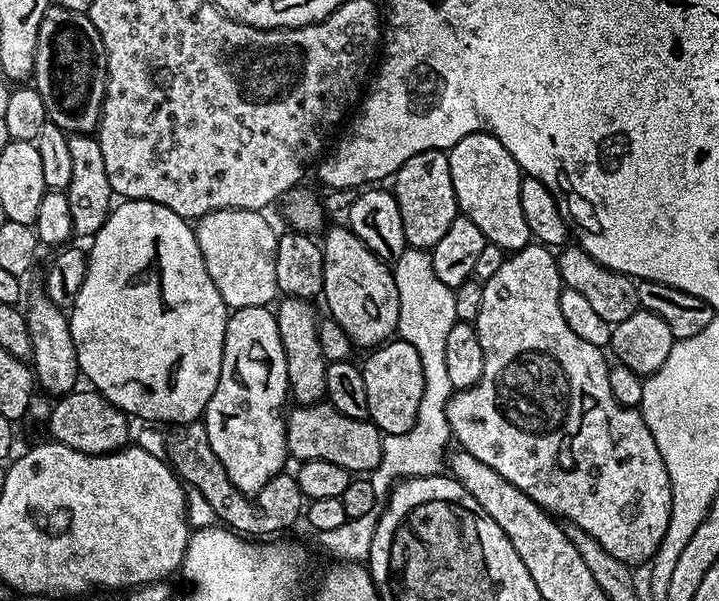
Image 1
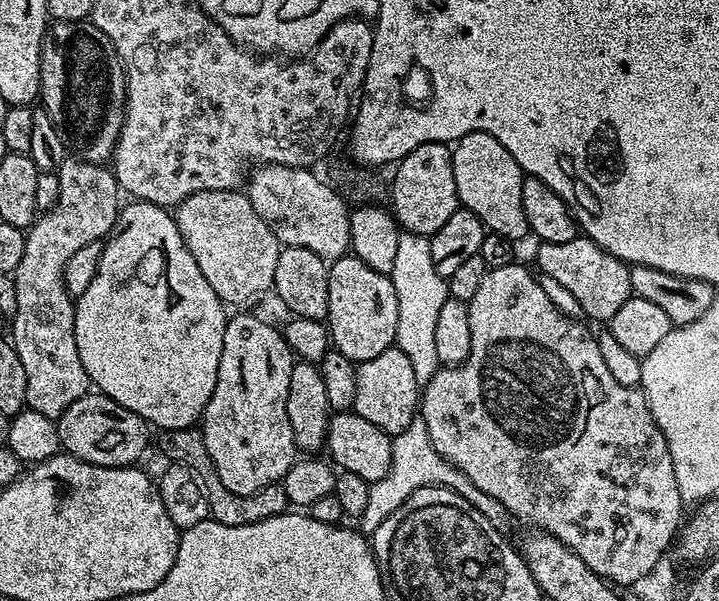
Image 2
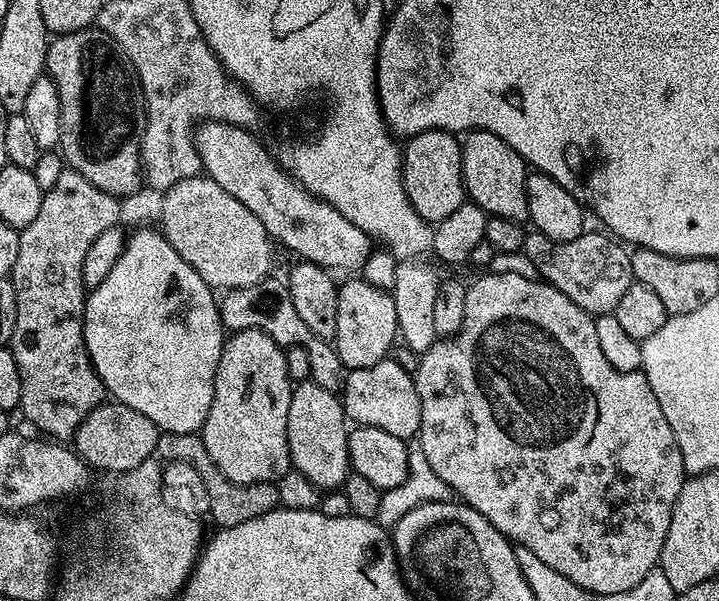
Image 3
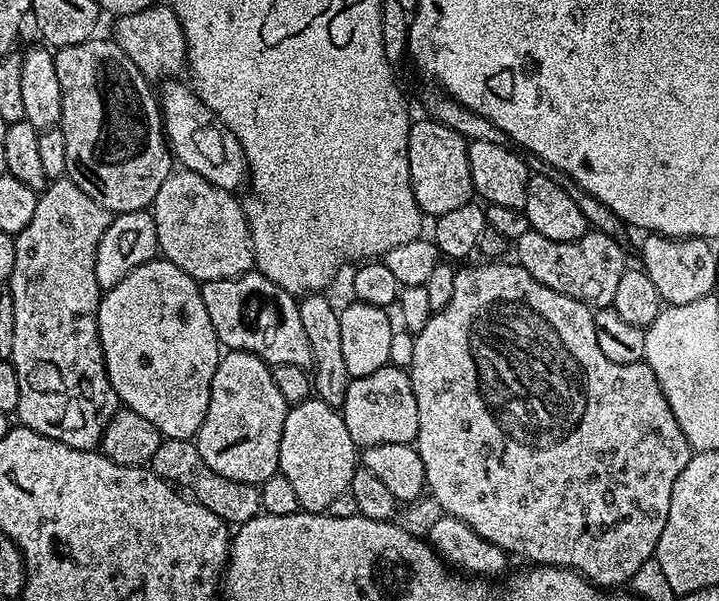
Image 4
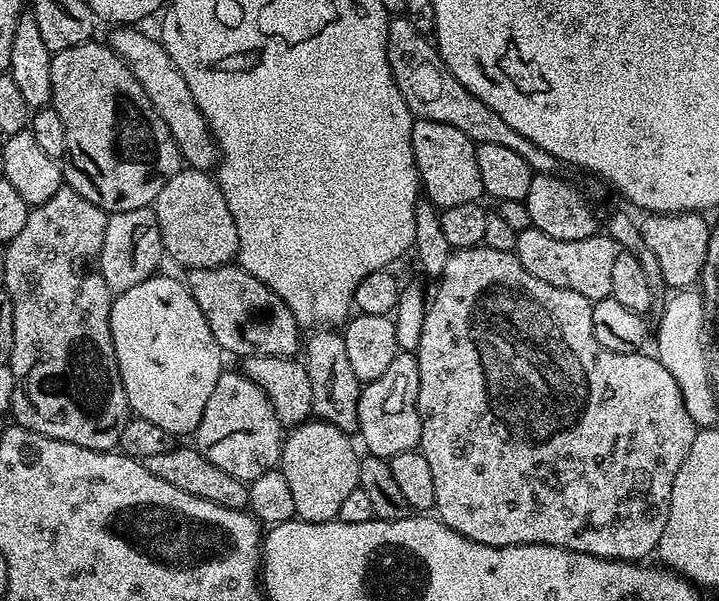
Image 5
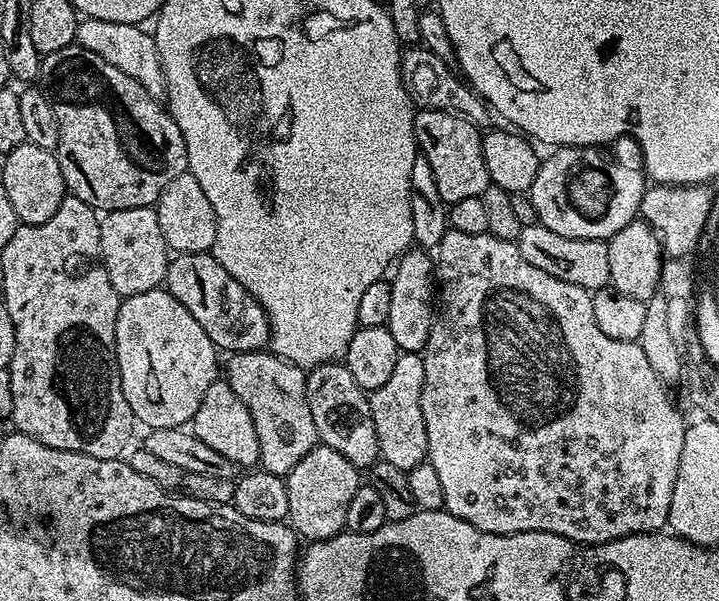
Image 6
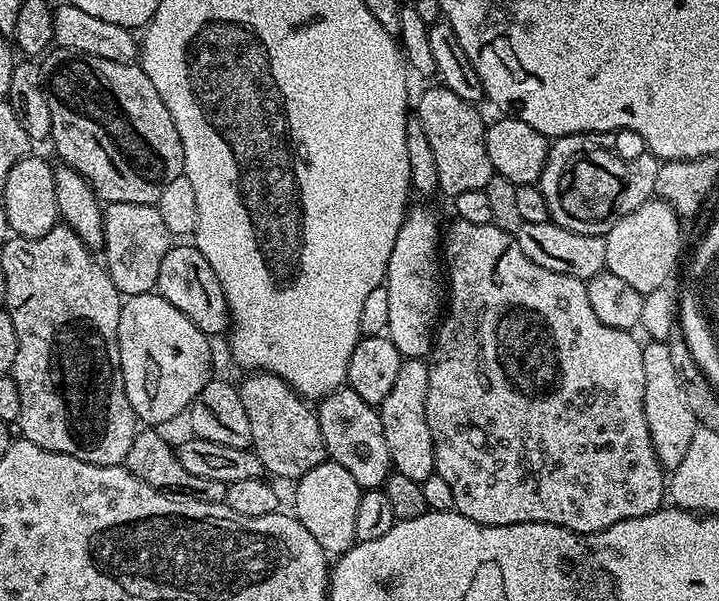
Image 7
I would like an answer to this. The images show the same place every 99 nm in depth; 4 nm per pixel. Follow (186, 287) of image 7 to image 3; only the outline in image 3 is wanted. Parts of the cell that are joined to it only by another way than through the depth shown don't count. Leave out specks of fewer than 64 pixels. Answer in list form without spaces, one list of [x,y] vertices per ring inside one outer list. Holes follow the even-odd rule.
[[[269,278],[254,286],[230,288],[219,297],[218,303],[220,320],[229,333],[262,330],[285,350],[293,346],[304,348],[310,358],[310,378],[313,382],[322,386],[322,390],[339,393],[343,389],[346,369],[342,358],[338,358],[335,347],[329,341],[314,335],[306,326],[306,322],[298,318],[298,309],[290,299],[287,283],[280,281],[279,284],[275,278]]]

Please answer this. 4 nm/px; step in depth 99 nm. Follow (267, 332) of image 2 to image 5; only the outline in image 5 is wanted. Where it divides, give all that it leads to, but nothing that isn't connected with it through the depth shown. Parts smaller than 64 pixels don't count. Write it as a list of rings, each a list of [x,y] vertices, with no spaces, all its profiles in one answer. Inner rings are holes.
[[[240,370],[221,372],[206,401],[206,410],[202,410],[202,422],[198,422],[194,439],[196,451],[214,462],[218,470],[226,470],[226,474],[245,482],[266,474],[280,463],[281,422],[272,410],[268,395]]]

